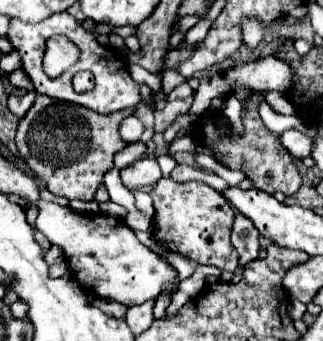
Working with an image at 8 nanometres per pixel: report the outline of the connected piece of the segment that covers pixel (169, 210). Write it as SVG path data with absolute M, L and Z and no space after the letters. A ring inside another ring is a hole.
M160 179L150 191L154 199L154 237L166 249L182 253L196 263L214 265L222 271L238 269L238 253L230 243L230 231L234 221L234 211L228 201L202 181L176 183L172 179Z

